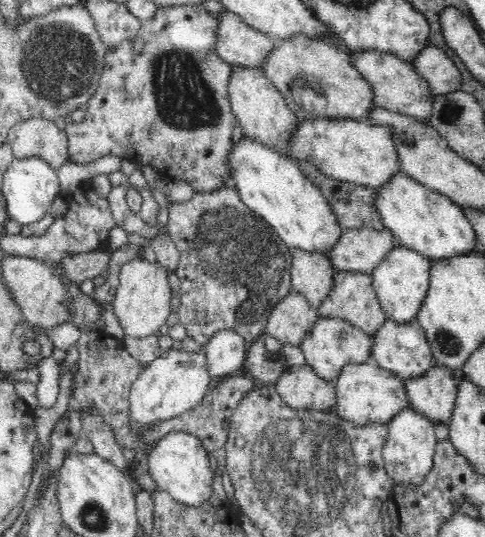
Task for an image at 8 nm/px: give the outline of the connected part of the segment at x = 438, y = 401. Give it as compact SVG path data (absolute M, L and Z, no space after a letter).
M437 366L414 380L404 380L410 407L432 424L449 425L457 399L451 368Z

